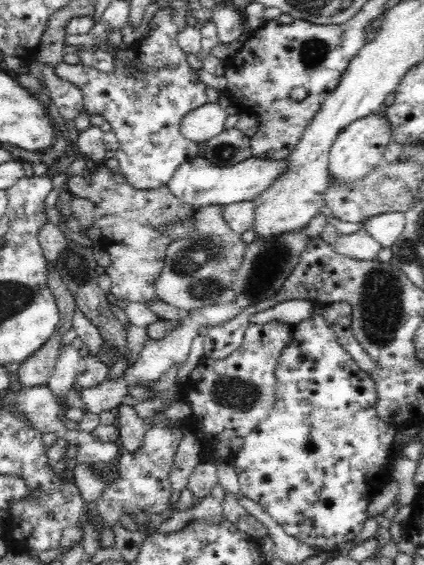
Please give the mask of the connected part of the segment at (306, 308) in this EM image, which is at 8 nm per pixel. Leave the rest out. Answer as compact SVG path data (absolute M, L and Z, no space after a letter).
M304 299L282 301L274 307L266 309L266 311L258 311L254 315L250 315L250 324L252 323L268 323L268 321L282 321L292 327L306 319L312 319L314 306L312 302Z

